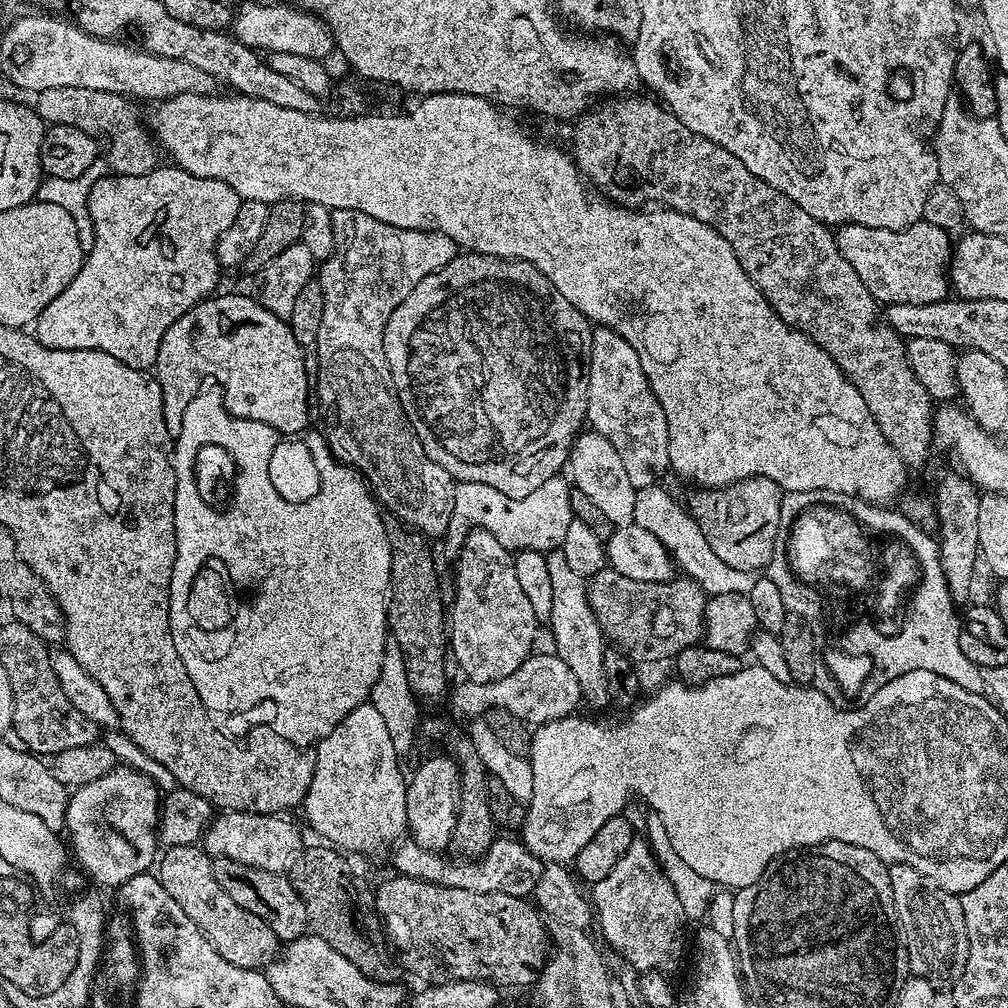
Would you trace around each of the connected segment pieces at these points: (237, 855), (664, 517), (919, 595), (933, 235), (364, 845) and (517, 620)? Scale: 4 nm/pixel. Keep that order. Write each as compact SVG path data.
M224 810L213 815L208 823L202 837L202 847L213 858L234 858L234 862L242 862L258 870L288 874L306 847L306 841L300 837L299 826L288 819L292 818L274 812L258 814Z
M655 484L637 491L633 523L642 526L643 529L650 530L659 541L662 541L668 552L673 556L673 561L677 564L677 567L687 577L698 581L707 595L716 595L718 593L742 593L748 595L756 577L755 573L738 570L726 564L722 558L719 558L718 554L711 549L710 542L706 541L705 534L702 533L701 527L698 526L691 513L682 504L680 506L675 498L662 486L664 485Z
M892 510L892 538L901 540L899 543L910 552L910 558L916 564L916 572L912 592L906 590L910 598L904 610L904 634L894 640L876 638L874 646L866 654L856 654L856 676L860 676L860 680L868 676L868 700L874 698L874 694L878 694L878 690L886 686L886 682L910 670L930 670L934 674L942 674L944 678L958 682L958 686L971 692L984 693L986 690L986 682L982 682L982 669L970 662L966 654L962 654L962 620L958 612L956 616L957 605L950 594L940 565L940 552L932 552L932 544L924 540L924 531L917 521L908 519L903 511Z
M926 223L890 230L861 224L842 224L835 229L836 245L862 278L866 290L881 305L925 304L945 299L950 292L950 261L954 240L949 229Z
M371 702L359 704L315 745L314 751L315 774L302 805L302 813L311 828L325 836L329 845L345 853L384 856L389 851L389 855L408 826L408 781L406 772L400 769L394 738L390 738L382 714L378 714Z
M483 530L467 533L464 545L460 548L460 557L456 560L456 593L450 596L450 652L456 655L460 668L467 679L488 684L506 674L514 674L518 666L528 659L532 648L532 624L534 617L530 598L526 598L518 574L514 570L514 556L509 549L498 542L492 534Z

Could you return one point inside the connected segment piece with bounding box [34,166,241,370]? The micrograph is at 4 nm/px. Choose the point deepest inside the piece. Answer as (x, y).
(152, 258)

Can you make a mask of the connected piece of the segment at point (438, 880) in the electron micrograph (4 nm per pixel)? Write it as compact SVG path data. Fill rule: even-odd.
M497 838L492 841L491 846L484 851L483 856L479 859L455 858L456 860L443 860L445 857L439 852L427 852L426 849L414 842L407 843L401 843L394 852L394 857L396 856L395 871L399 875L435 884L445 884L448 888L457 888L458 890L497 892L498 894L514 894L528 898L535 893L545 866L545 861L539 860L535 854L524 847L519 839Z

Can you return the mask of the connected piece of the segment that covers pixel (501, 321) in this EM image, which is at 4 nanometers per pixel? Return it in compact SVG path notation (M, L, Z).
M465 251L456 257L442 270L422 278L410 294L406 294L406 302L390 314L384 331L384 349L386 350L386 362L390 366L390 374L394 378L394 386L398 390L398 398L404 407L404 413L414 426L426 454L442 466L452 475L453 481L483 486L485 489L493 488L502 494L506 494L511 500L526 498L526 494L534 494L542 482L546 482L554 476L561 475L565 471L568 455L572 452L572 444L580 435L586 424L587 394L585 385L576 380L572 372L560 372L556 364L587 365L591 354L591 336L593 325L581 314L561 292L554 287L554 282L542 274L530 262L525 260L507 260L501 256L483 256L481 252Z

